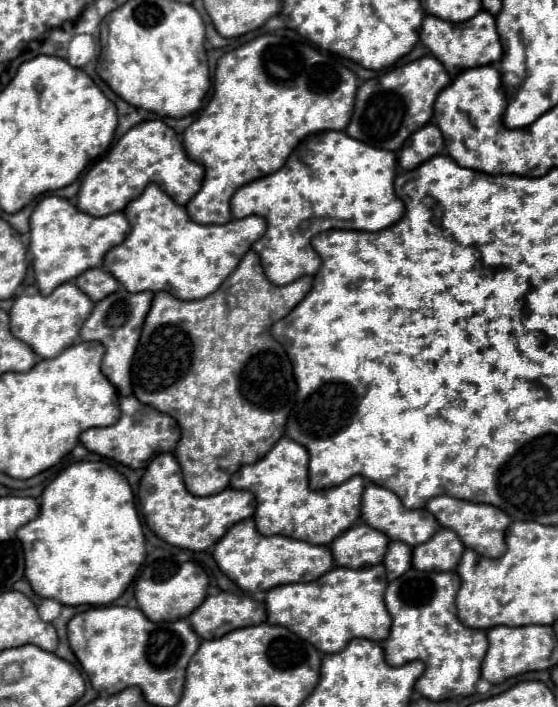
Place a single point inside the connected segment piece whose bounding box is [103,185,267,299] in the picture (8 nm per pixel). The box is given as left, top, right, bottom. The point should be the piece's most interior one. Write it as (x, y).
(165, 251)

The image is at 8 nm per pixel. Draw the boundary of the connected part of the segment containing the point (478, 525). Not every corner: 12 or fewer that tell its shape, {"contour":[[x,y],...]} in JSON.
{"contour":[[439,495],[427,509],[485,557],[507,549],[511,517],[487,503]]}

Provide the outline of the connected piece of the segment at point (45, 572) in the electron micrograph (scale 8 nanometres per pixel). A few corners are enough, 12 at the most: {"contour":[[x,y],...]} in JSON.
{"contour":[[77,461],[17,531],[25,577],[109,605],[145,561],[129,481]]}

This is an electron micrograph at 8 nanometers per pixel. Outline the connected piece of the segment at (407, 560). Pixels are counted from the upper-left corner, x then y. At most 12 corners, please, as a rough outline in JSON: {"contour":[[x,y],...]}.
{"contour":[[391,541],[383,563],[389,581],[411,567],[411,545]]}

